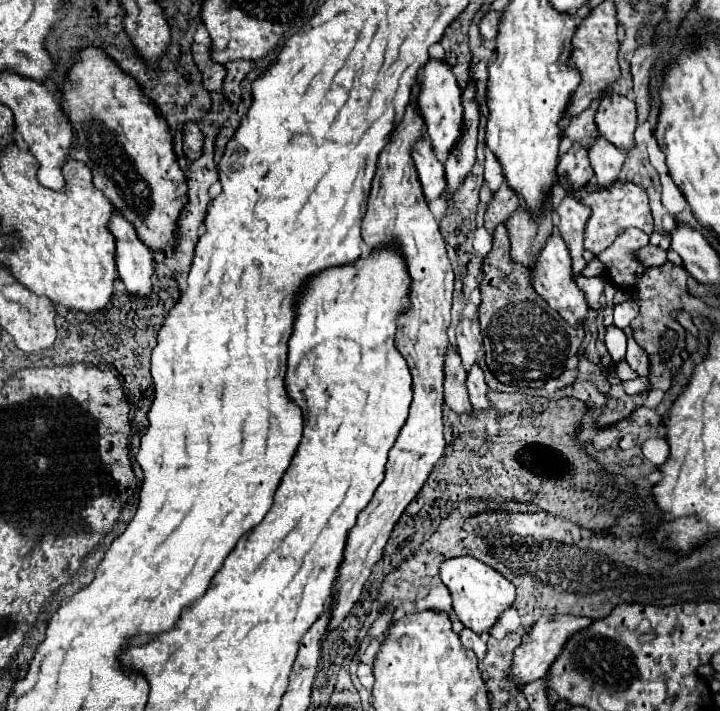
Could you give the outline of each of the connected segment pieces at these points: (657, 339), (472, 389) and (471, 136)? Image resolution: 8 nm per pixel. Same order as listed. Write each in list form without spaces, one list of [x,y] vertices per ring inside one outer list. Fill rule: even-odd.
[[[665,262],[661,266],[647,268],[643,276],[637,282],[637,298],[635,302],[639,304],[639,314],[631,322],[633,328],[633,338],[637,344],[647,352],[649,356],[649,390],[659,388],[659,390],[669,390],[671,378],[681,370],[681,350],[685,348],[685,330],[681,324],[671,318],[673,310],[681,310],[681,300],[679,294],[687,292],[687,270],[683,266],[673,266],[671,262]]]
[[[473,364],[471,370],[467,372],[467,390],[469,390],[469,398],[473,408],[477,410],[487,410],[489,402],[487,402],[487,384],[483,378],[483,370],[479,368],[479,364]]]
[[[469,82],[467,90],[465,90],[465,102],[463,102],[463,108],[465,108],[465,118],[463,118],[463,132],[461,132],[461,138],[457,140],[455,148],[451,150],[447,162],[445,162],[445,176],[447,176],[447,188],[449,190],[455,190],[459,188],[459,184],[463,182],[463,178],[469,174],[469,170],[473,168],[475,164],[475,144],[477,144],[477,128],[479,128],[479,112],[477,112],[477,104],[473,102],[475,98],[475,86],[473,82]]]

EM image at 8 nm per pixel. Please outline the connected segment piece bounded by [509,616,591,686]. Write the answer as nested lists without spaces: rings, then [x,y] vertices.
[[[543,616],[543,618],[539,618],[533,624],[527,642],[523,640],[515,648],[513,662],[511,662],[511,668],[509,668],[509,680],[517,686],[525,686],[533,680],[545,678],[547,668],[551,668],[551,660],[555,660],[555,656],[559,656],[559,652],[563,650],[563,644],[567,642],[567,636],[571,636],[571,632],[579,632],[579,628],[587,628],[587,624],[591,624],[591,620],[579,618],[579,616]]]

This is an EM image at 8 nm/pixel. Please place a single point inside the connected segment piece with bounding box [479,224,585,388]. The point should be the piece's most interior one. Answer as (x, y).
(523, 348)

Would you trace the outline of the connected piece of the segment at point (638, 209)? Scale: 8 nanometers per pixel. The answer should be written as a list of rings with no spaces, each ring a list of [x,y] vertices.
[[[617,180],[607,188],[583,192],[581,204],[591,208],[591,218],[587,220],[587,226],[585,226],[585,250],[593,252],[595,256],[599,252],[603,252],[605,248],[609,248],[609,244],[617,238],[617,232],[621,228],[639,228],[645,234],[653,232],[653,216],[649,210],[647,192],[633,182],[619,182]]]

